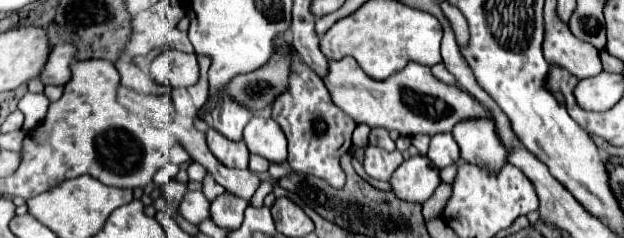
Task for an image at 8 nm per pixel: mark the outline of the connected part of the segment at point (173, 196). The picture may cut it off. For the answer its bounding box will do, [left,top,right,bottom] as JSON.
[162,179,186,203]

